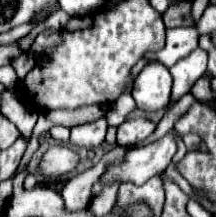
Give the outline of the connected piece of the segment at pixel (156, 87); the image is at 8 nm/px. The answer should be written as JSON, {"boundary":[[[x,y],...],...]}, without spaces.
{"boundary":[[[149,62],[133,84],[133,98],[137,108],[145,112],[165,110],[171,96],[171,74],[169,68],[159,62]]]}

